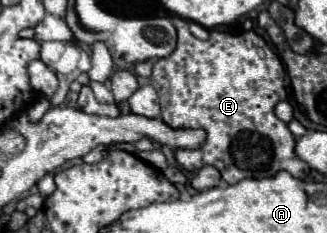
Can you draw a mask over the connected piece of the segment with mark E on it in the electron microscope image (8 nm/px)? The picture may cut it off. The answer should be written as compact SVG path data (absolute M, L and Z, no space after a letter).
M174 16L172 22L178 30L178 46L170 58L156 60L152 70L152 88L158 92L162 108L160 120L170 128L202 128L206 132L206 142L200 148L175 150L178 166L188 172L206 165L215 166L228 184L236 184L244 178L270 178L280 170L290 172L298 180L308 180L310 166L294 154L296 138L288 130L288 124L274 114L274 106L286 100L284 66L277 52L252 30L238 36L212 30L208 40L198 40L190 34L186 20Z

